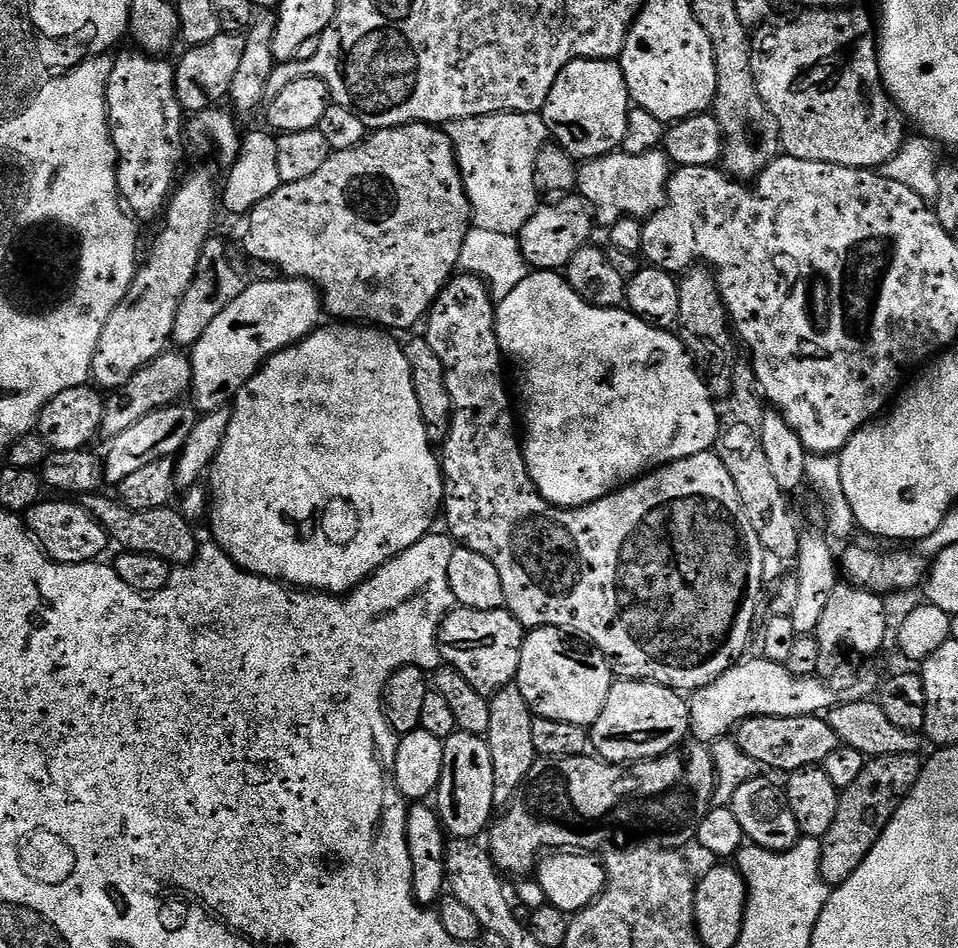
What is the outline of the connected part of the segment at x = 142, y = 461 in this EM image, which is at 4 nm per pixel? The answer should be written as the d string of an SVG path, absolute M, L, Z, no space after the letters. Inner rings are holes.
M177 402L167 404L165 408L155 408L146 418L138 418L130 430L122 430L122 434L111 437L108 453L103 453L104 483L108 486L118 486L122 478L135 474L139 468L149 462L158 462L158 458L175 457L186 446L186 438L190 438L194 430L198 413L191 403Z

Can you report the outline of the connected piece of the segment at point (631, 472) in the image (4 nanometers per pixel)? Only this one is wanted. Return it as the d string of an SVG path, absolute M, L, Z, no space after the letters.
M533 271L524 281L518 283L510 294L498 300L496 337L500 343L501 353L511 363L513 360L517 370L520 371L518 412L522 417L522 447L528 473L534 486L542 494L542 498L546 498L556 508L581 508L590 502L598 502L602 497L609 496L612 492L623 488L625 484L631 484L633 480L648 475L657 466L673 464L675 460L713 451L716 441L720 439L722 416L718 408L716 412L717 401L713 397L707 379L702 375L691 352L684 345L683 339L675 331L656 328L651 322L643 320L641 316L636 315L627 307L599 308L586 302L568 285L567 279L559 271Z

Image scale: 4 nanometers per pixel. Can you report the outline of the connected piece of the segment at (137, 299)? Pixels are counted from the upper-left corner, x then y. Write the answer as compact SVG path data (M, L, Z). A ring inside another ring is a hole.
M192 172L183 180L184 177L175 185L167 200L166 211L162 216L164 229L161 230L148 261L139 265L126 298L118 302L110 318L106 318L106 326L102 326L102 338L98 338L98 346L94 350L90 375L91 383L101 390L115 390L126 386L126 382L130 382L130 378L134 378L134 374L142 370L142 366L161 356L169 347L176 311L198 270L204 244L213 235L212 223L216 220L216 208L218 212L218 180L208 172Z

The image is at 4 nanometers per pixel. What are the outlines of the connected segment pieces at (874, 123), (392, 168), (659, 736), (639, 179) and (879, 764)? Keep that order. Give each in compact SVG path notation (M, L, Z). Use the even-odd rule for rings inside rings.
M858 8L804 10L797 20L755 41L754 82L778 122L787 155L806 162L876 170L905 145L906 117L880 78L877 25Z
M403 124L397 128L381 128L373 131L371 134L365 135L363 142L358 146L354 146L350 150L342 150L341 152L332 152L326 158L326 162L322 162L322 167L310 174L310 178L302 178L302 182L290 182L289 184L281 184L278 190L274 190L274 194L270 194L270 198L266 198L262 202L258 202L258 206L254 211L248 213L246 217L248 223L248 233L244 236L244 248L256 260L261 260L264 264L273 264L277 268L277 273L283 274L285 277L293 280L309 280L320 294L322 308L325 313L328 312L333 321L336 322L359 322L365 326L375 326L381 330L396 330L392 328L412 328L416 323L423 321L431 310L432 304L438 298L438 294L448 285L454 273L457 271L460 255L462 254L462 244L466 241L469 229L473 227L472 208L467 198L467 190L464 188L463 178L460 176L459 162L456 161L455 148L450 142L450 138L444 130L431 124Z
M617 679L606 698L606 706L602 706L602 714L590 725L592 746L595 755L611 764L635 764L638 760L654 760L664 756L685 743L689 735L688 700L675 688L667 688L649 680Z
M617 150L609 156L583 161L576 173L576 188L594 213L595 223L611 226L625 218L647 218L658 211L668 197L668 180L673 171L672 161L662 150L633 156Z
M916 754L873 756L865 763L858 779L842 789L834 826L830 826L828 833L820 840L820 873L829 886L846 882L846 878L850 878L850 874L862 866L866 854L870 854L892 821L896 807L915 786L922 767L920 758Z

